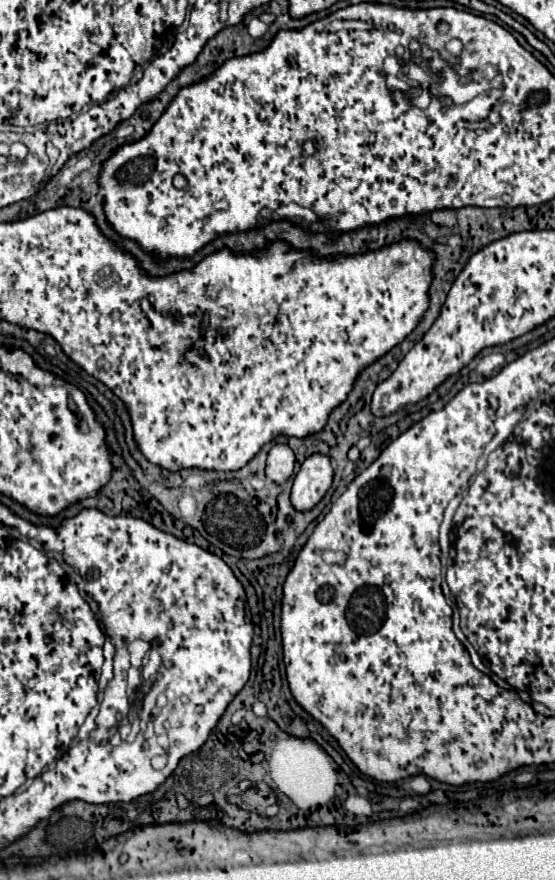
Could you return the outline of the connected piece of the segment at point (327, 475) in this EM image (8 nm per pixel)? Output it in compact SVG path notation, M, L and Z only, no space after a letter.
M314 454L306 458L292 486L292 506L298 512L312 510L328 492L332 484L332 464L324 454Z

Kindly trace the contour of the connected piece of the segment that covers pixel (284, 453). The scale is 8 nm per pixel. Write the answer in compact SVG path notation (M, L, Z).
M276 444L268 452L266 478L274 484L284 484L294 474L294 452L286 444Z

